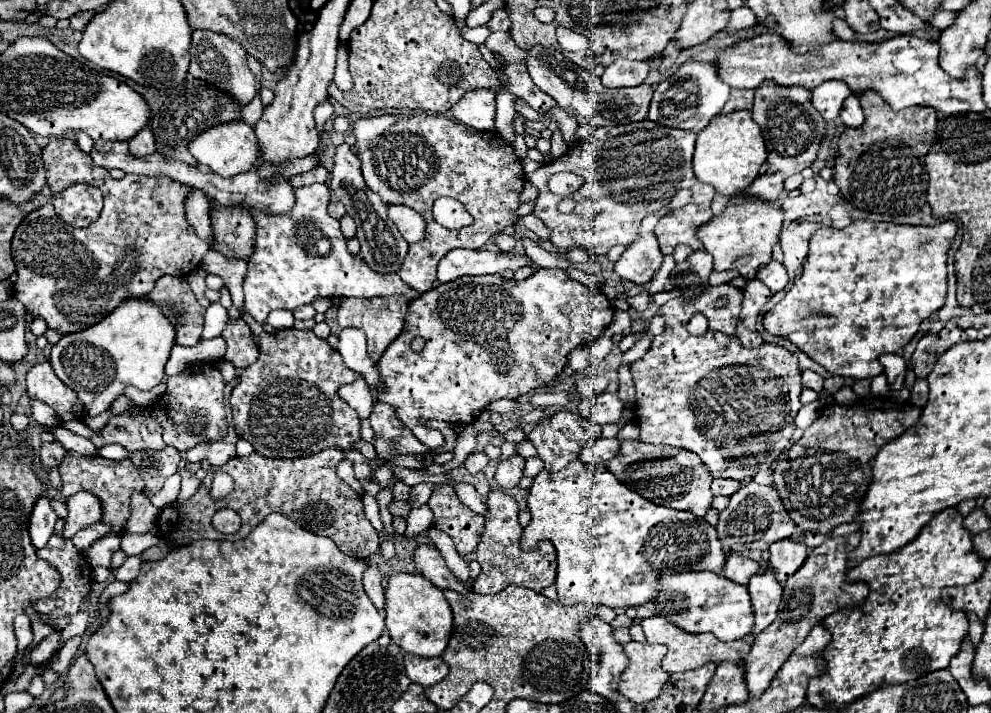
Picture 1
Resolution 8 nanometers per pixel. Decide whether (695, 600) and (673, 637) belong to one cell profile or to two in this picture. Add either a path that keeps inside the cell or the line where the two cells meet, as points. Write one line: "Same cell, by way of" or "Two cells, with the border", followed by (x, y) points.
Two cells, with the border (655, 615), (666, 618), (672, 625), (689, 634), (711, 633), (720, 641), (725, 642), (748, 638)

